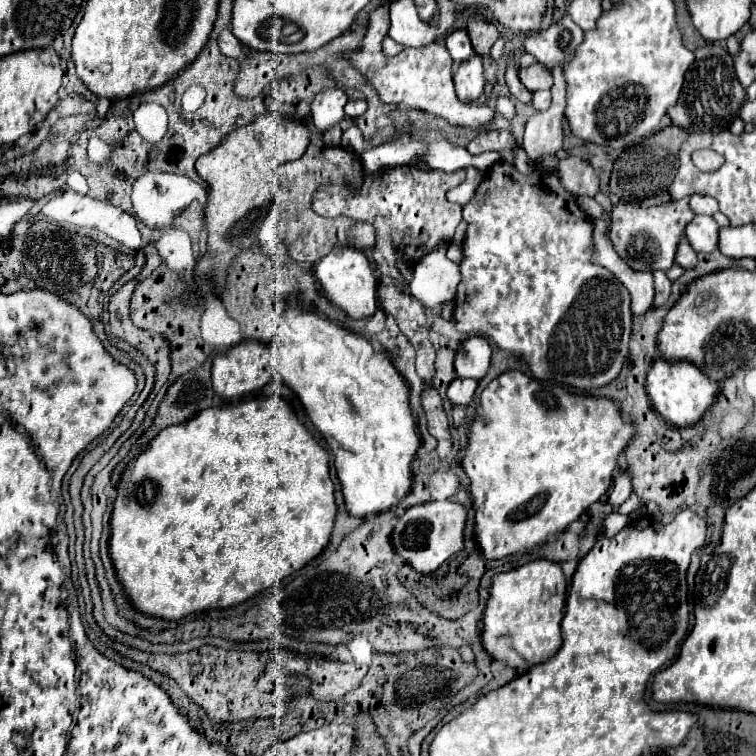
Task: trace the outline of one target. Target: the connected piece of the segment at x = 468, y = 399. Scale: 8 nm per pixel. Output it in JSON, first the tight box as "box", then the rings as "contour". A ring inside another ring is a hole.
{"box":[447,378,477,408],"contour":[[[455,378],[449,388],[447,388],[447,398],[455,404],[455,406],[463,406],[467,408],[473,402],[473,394],[477,390],[477,382],[473,380],[463,380],[463,378]]]}

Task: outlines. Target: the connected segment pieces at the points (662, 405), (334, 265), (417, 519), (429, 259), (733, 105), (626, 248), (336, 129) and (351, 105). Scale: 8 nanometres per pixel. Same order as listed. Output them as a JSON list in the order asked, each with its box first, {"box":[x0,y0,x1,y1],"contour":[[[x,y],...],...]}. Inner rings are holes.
[{"box":[647,358,719,428],"contour":[[[657,358],[647,374],[647,392],[653,402],[653,408],[673,426],[685,428],[697,424],[709,406],[715,402],[719,394],[719,384],[709,380],[693,362],[669,362],[665,358]]]},{"box":[313,246,377,318],"contour":[[[337,246],[313,270],[323,294],[351,318],[371,318],[377,310],[377,278],[361,250]]]},{"box":[393,500,467,574],"contour":[[[451,500],[445,502],[427,502],[409,508],[395,524],[393,530],[393,546],[401,558],[407,560],[411,568],[415,568],[421,574],[429,574],[437,570],[445,560],[449,560],[453,554],[461,552],[463,532],[467,522],[467,510],[461,504],[455,504]]]},{"box":[409,243,459,308],"contour":[[[448,243],[438,246],[425,256],[411,280],[409,292],[421,300],[425,308],[435,308],[439,304],[451,302],[455,298],[455,288],[459,284],[459,266],[447,260]]]},{"box":[667,44,747,132],"contour":[[[707,44],[695,50],[695,62],[685,74],[685,84],[675,106],[667,110],[671,122],[689,132],[721,132],[731,126],[739,108],[745,104],[747,94],[735,78],[733,58],[717,44]]]},{"box":[609,198,695,274],"contour":[[[689,198],[669,200],[659,206],[639,208],[639,210],[633,210],[627,204],[617,204],[617,206],[613,206],[613,212],[611,212],[609,238],[615,246],[615,252],[633,270],[645,270],[649,274],[653,274],[657,270],[667,272],[675,264],[677,244],[683,238],[685,228],[693,218],[695,218],[695,214],[689,206]]]},{"box":[323,126,343,147],"contour":[[[334,126],[323,134],[323,142],[325,146],[337,147],[341,142],[343,129],[341,126]]]},{"box":[345,98,367,120],"contour":[[[359,98],[359,100],[349,100],[347,106],[345,106],[345,116],[347,116],[349,120],[355,120],[355,118],[363,116],[365,110],[367,110],[367,102],[365,102],[363,98]]]}]

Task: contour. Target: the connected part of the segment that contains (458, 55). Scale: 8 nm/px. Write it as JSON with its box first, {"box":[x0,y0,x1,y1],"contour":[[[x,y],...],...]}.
{"box":[445,30,475,64],"contour":[[[457,30],[457,32],[447,34],[447,36],[445,36],[445,46],[447,46],[451,58],[453,58],[457,64],[469,60],[469,58],[475,54],[465,30]]]}

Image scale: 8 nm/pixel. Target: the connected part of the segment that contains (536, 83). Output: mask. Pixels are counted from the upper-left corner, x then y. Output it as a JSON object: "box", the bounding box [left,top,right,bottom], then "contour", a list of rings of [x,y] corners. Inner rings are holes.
{"box":[519,62,553,92],"contour":[[[537,62],[529,68],[521,68],[519,70],[519,78],[523,82],[523,86],[529,90],[529,92],[537,92],[537,90],[549,90],[551,84],[553,84],[553,78],[551,78],[551,72],[549,70],[543,70],[543,66]]]}

